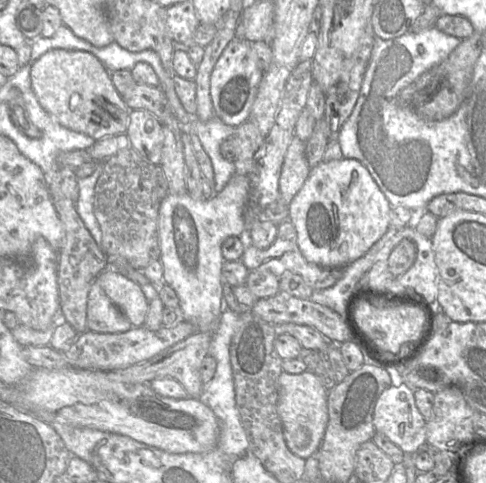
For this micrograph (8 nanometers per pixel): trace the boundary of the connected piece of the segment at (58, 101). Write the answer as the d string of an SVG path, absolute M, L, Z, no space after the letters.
M53 49L43 54L32 64L31 87L41 107L54 117L60 125L99 140L125 133L130 112L129 107L115 89L109 77L110 73L89 52Z

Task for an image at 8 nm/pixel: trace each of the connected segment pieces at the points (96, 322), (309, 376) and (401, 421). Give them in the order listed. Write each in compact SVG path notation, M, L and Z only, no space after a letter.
M96 278L88 293L87 329L100 333L117 333L131 327L131 322L108 298Z
M282 370L279 376L277 410L282 422L283 435L288 449L306 460L320 448L328 424L328 391L318 376L306 370L301 374L289 374Z
M408 384L390 386L378 398L374 414L373 425L376 432L386 436L404 453L416 455L420 446L426 442L426 421L415 404L414 390Z

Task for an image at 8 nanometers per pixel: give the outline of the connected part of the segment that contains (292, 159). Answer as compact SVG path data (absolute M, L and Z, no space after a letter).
M295 135L287 149L279 181L282 198L288 206L304 185L310 170L306 143Z

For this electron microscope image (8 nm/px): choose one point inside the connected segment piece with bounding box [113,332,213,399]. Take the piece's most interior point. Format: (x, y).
(182, 361)

